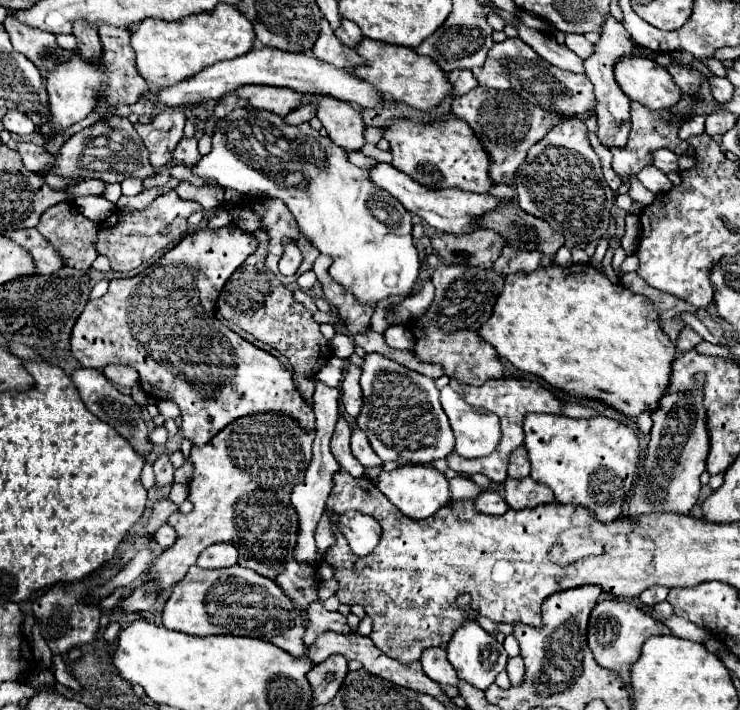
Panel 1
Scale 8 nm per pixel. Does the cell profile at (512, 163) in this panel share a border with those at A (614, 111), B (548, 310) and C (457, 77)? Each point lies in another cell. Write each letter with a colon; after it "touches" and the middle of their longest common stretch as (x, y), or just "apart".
A: apart
B: apart
C: touches (467, 92)

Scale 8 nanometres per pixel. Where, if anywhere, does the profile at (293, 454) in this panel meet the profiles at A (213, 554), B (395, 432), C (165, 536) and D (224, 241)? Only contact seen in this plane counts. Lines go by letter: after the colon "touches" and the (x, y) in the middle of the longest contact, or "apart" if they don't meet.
A: touches (216, 543)
B: apart
C: touches (176, 535)
D: touches (256, 413)

